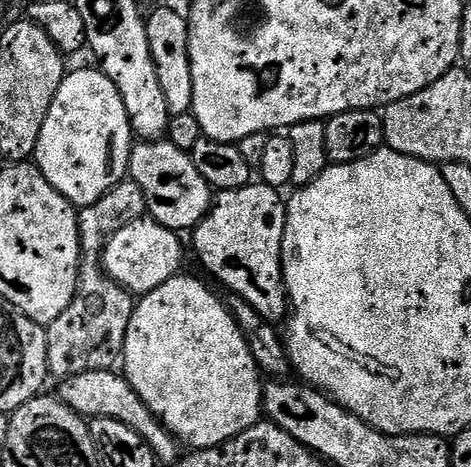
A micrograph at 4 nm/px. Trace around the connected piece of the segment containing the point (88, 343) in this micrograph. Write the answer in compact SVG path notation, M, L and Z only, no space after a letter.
M88 263L81 264L76 297L46 326L48 330L48 371L53 378L67 379L90 371L115 370L124 355L124 340L134 308L133 294L111 277L101 276L100 285Z

